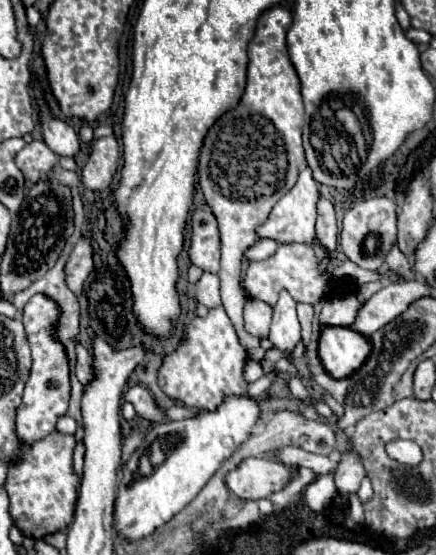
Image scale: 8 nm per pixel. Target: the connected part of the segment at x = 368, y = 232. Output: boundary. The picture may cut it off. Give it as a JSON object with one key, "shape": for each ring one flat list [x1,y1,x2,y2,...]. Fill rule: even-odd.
{"shape":[[371,198,365,202,355,204,343,218,343,230,341,230,341,248,345,256,355,262,361,268,367,270,379,270,385,262,387,252,391,250,393,242,397,238,397,206,389,198]]}

